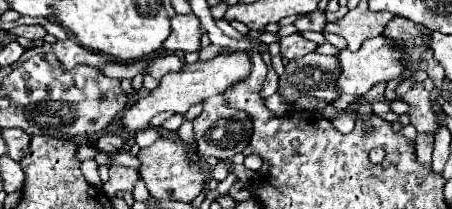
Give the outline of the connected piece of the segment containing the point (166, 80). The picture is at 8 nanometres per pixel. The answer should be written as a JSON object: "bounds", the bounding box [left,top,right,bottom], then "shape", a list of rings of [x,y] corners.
{"bounds":[119,52,249,134],"shape":[[[239,52],[229,54],[229,56],[217,56],[217,58],[205,60],[205,62],[199,60],[195,64],[185,64],[185,68],[181,68],[179,72],[165,74],[161,78],[159,86],[149,92],[149,96],[139,98],[135,104],[131,104],[123,112],[119,122],[127,134],[135,134],[139,130],[145,130],[155,114],[159,114],[159,112],[181,112],[181,114],[185,114],[193,104],[203,102],[209,96],[223,94],[231,84],[243,80],[245,76],[249,76],[249,56],[243,52],[241,54]]]}

